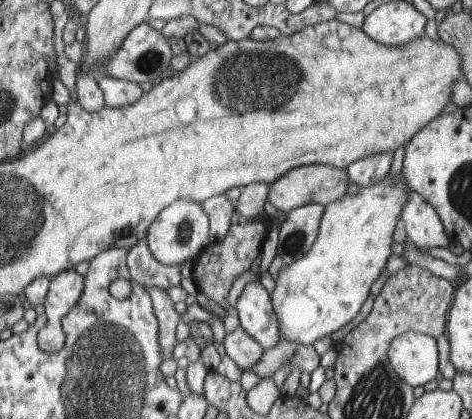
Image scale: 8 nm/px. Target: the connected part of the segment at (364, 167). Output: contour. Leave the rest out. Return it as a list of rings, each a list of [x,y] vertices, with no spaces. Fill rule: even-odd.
[[[393,150],[379,152],[375,155],[362,157],[362,160],[349,165],[345,171],[350,182],[355,182],[357,187],[378,183],[383,177],[388,176],[394,160],[393,154]]]

